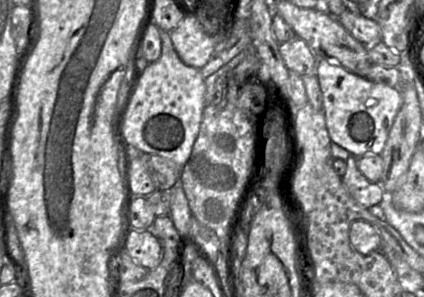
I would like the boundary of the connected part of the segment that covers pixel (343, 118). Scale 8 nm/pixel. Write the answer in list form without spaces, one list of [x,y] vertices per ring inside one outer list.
[[[321,59],[315,69],[323,99],[323,112],[331,142],[356,158],[381,155],[388,133],[400,107],[399,89],[359,76],[335,61]]]

